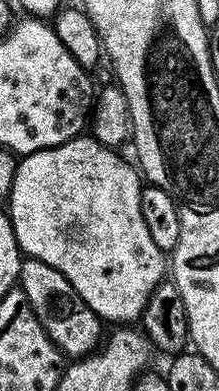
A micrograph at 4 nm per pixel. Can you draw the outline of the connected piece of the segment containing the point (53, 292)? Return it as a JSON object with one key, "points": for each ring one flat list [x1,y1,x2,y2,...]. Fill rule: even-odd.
{"points":[[26,258,19,272,18,284,38,321,66,358,73,361,81,359,100,346,102,318,96,316,81,297,76,295,72,284,55,268,40,260]]}

